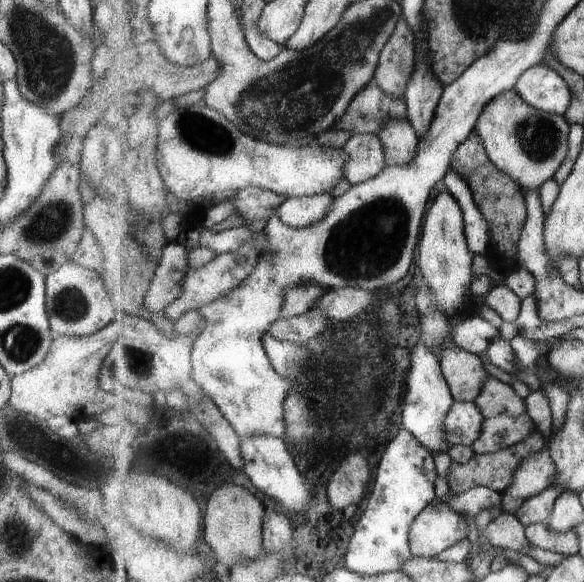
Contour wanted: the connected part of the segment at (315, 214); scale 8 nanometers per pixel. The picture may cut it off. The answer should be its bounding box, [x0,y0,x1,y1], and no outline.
[278,194,336,229]

